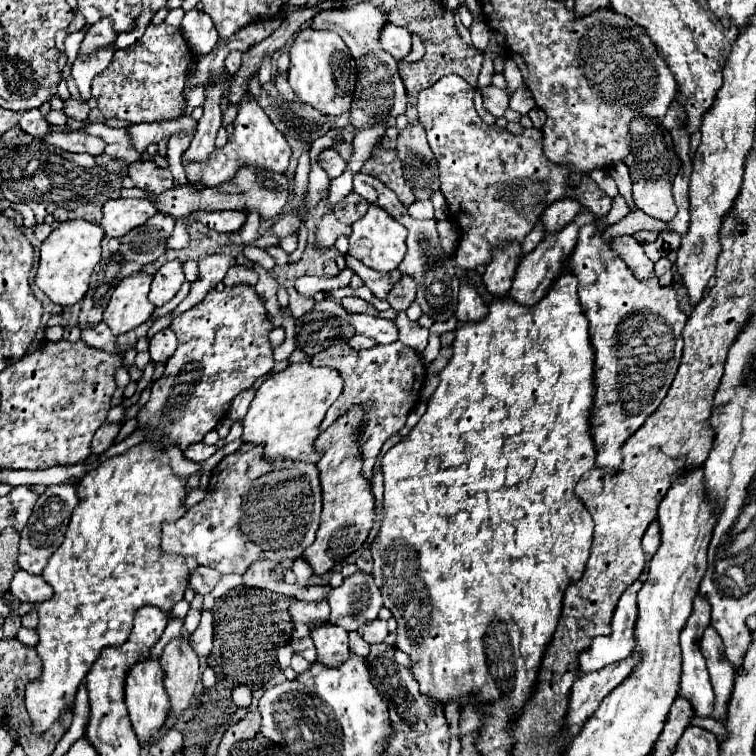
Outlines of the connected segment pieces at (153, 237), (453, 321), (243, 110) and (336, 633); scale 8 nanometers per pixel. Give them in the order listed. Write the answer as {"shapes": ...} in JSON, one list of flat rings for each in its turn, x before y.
{"shapes":[[[156,212,146,224,142,224,140,228,136,228,132,234,124,234,122,238,104,238,102,240,102,258,98,262,98,266,92,272,90,278,90,288,82,300,82,312,80,312,80,328,88,326,88,324,98,324,102,322,102,312,110,300,112,290,118,286,118,282,122,282,126,276,130,276,132,272,138,272,142,266,156,262,160,256,166,254,166,242,172,236,176,218]],[[452,316,446,322,435,322,430,328,429,331,431,333,437,333,439,335,453,330,457,326,457,318,456,316]],[[244,96,238,116,234,120,234,132,228,138,228,142,222,148,214,148,214,152,204,162,182,158,182,166,184,166,188,182,192,182,192,184,200,182,208,188,218,188,220,184,230,182,242,166,258,166,264,170,274,170,274,172,284,174,288,168,288,160,290,160,290,146,288,146,286,138,270,122,270,118,256,104,256,100,250,100]],[[320,624,312,630,316,646,316,662,326,668,338,668,350,656,348,632,334,624]]]}

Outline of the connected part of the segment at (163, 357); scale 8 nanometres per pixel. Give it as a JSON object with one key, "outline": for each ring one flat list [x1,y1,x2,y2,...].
{"outline":[[170,328,160,330,152,340,150,340,150,356,152,362,160,362,164,364,176,350,176,334]]}

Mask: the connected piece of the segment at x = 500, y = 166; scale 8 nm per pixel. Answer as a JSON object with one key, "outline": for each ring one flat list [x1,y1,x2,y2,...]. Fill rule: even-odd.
{"outline":[[442,78,418,96,418,118,426,130,428,144,440,170,440,192,448,200,450,218,460,228,456,262,462,270,474,270,478,264,486,264,486,260,490,260,490,250,494,246,502,246,504,240,522,242,542,210,566,192,566,188,562,188,562,176,566,176,566,172,552,166,542,154,542,132,528,128,514,136,498,126,488,128,476,114,472,100,474,92,476,90,464,78]]}

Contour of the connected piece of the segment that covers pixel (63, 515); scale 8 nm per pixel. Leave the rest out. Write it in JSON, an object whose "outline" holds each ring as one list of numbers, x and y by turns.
{"outline":[[50,484,46,486,44,494,38,496,34,512,28,520,28,526,20,532,20,554,18,554,18,564,22,570,30,572,30,574,40,574,46,566,46,560,52,556,52,552,62,544,64,532,70,524,70,516,72,510,78,504,78,486,76,484]]}

